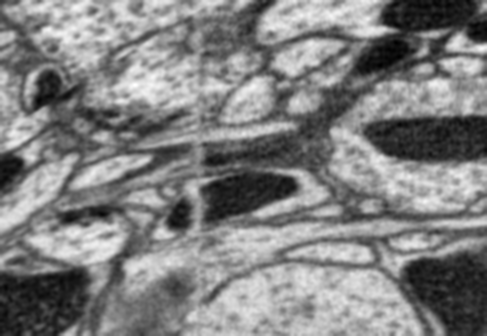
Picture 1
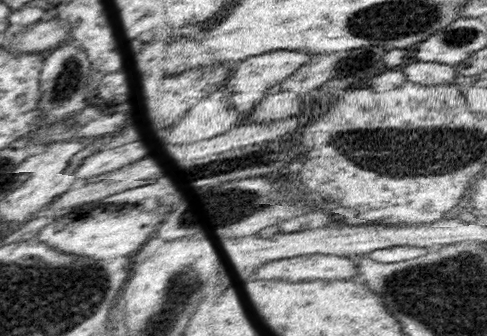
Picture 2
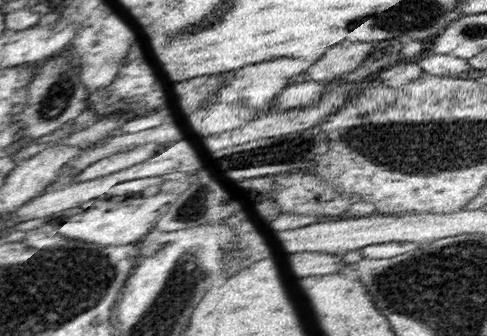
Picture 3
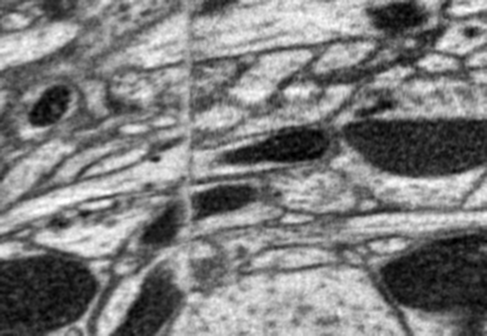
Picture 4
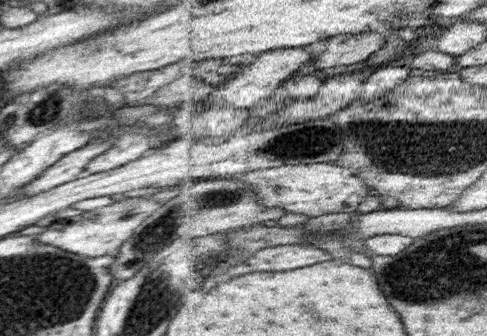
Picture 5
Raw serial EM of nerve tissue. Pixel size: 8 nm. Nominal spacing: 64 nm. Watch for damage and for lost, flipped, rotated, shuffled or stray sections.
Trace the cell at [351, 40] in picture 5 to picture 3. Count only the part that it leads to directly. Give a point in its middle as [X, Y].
[346, 56]

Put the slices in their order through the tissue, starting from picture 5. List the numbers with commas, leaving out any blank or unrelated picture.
5, 4, 3, 2, 1

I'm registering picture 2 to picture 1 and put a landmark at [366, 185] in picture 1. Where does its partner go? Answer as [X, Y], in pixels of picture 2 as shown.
[338, 196]

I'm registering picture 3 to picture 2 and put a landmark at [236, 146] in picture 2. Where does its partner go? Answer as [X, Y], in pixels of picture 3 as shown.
[255, 141]

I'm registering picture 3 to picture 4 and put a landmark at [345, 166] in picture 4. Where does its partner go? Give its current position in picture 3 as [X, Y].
[343, 168]

